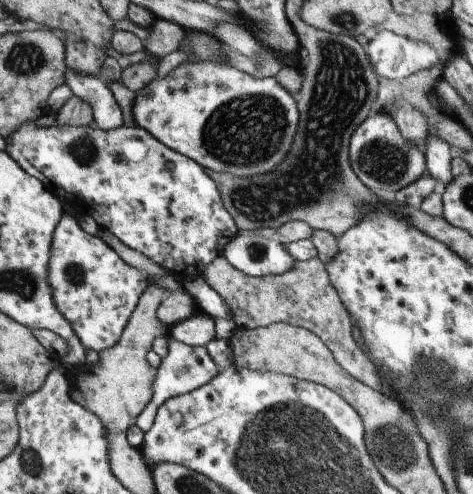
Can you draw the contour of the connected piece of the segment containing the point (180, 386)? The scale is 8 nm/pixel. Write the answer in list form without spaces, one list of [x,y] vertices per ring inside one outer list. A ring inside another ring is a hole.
[[[167,337],[167,340],[166,356],[160,359],[161,362],[157,366],[151,384],[152,394],[149,403],[141,410],[134,421],[136,428],[141,430],[141,433],[145,433],[151,427],[156,411],[163,402],[166,402],[170,397],[183,395],[200,388],[203,384],[209,383],[211,378],[219,372],[203,347],[191,347],[169,337]]]

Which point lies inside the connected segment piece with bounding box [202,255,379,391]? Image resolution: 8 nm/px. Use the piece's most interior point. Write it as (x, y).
(302, 297)

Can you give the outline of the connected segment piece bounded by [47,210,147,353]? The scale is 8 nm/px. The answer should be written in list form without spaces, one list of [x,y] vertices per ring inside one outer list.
[[[71,210],[63,211],[52,233],[47,281],[55,307],[70,323],[74,337],[85,351],[99,353],[115,344],[123,333],[129,316],[147,288],[146,278],[120,260],[96,235],[83,232],[76,218]]]

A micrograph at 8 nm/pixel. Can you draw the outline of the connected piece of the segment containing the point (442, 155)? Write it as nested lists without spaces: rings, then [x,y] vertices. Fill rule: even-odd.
[[[427,132],[427,142],[425,142],[423,148],[426,173],[435,178],[435,182],[437,182],[435,192],[441,195],[445,192],[447,184],[453,178],[450,173],[450,162],[453,157],[453,150],[445,140],[437,138],[431,132]]]

